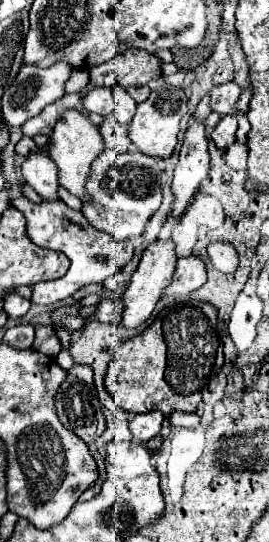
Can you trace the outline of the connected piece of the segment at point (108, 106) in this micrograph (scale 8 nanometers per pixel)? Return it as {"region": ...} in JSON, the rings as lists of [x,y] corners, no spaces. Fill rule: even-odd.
{"region":[[[94,87],[86,99],[84,99],[84,109],[88,113],[98,113],[102,117],[112,115],[114,111],[114,97],[112,88]]]}

